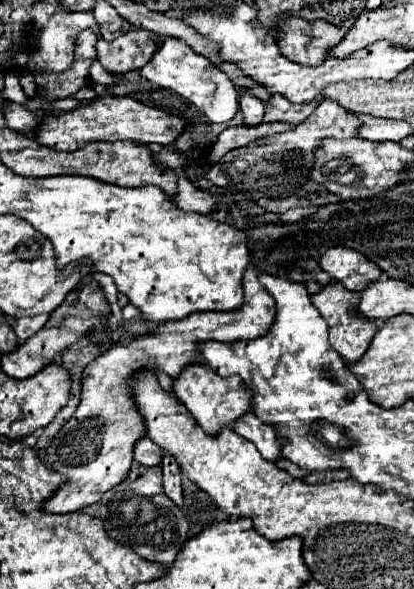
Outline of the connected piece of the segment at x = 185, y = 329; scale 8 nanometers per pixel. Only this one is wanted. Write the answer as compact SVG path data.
M251 268L243 274L243 288L245 288L245 302L241 306L241 310L237 312L195 312L189 314L183 320L169 320L161 326L157 326L151 334L147 336L137 336L135 340L131 340L129 344L121 346L121 344L113 344L113 348L105 350L99 358L95 358L85 370L83 370L83 386L81 386L81 402L75 410L75 416L71 416L71 420L67 420L63 424L63 428L51 438L47 450L45 450L45 462L51 470L67 476L67 482L59 486L59 490L47 500L47 504L43 504L43 512L59 512L59 514L67 514L67 512L77 512L89 504L95 504L101 500L101 496L111 490L115 484L119 484L121 480L125 480L129 466L133 462L133 446L135 442L145 434L145 426L143 426L143 418L139 418L141 414L137 412L131 394L127 390L127 380L135 370L141 368L149 368L149 370L163 370L167 372L171 378L177 378L177 374L191 362L201 362L201 354L197 348L197 342L205 342L205 340L219 340L219 342L235 342L235 340L249 340L249 338L257 338L261 334L265 334L271 328L271 322L275 318L275 300L269 296L269 292L261 286L261 282L257 280L257 270Z

